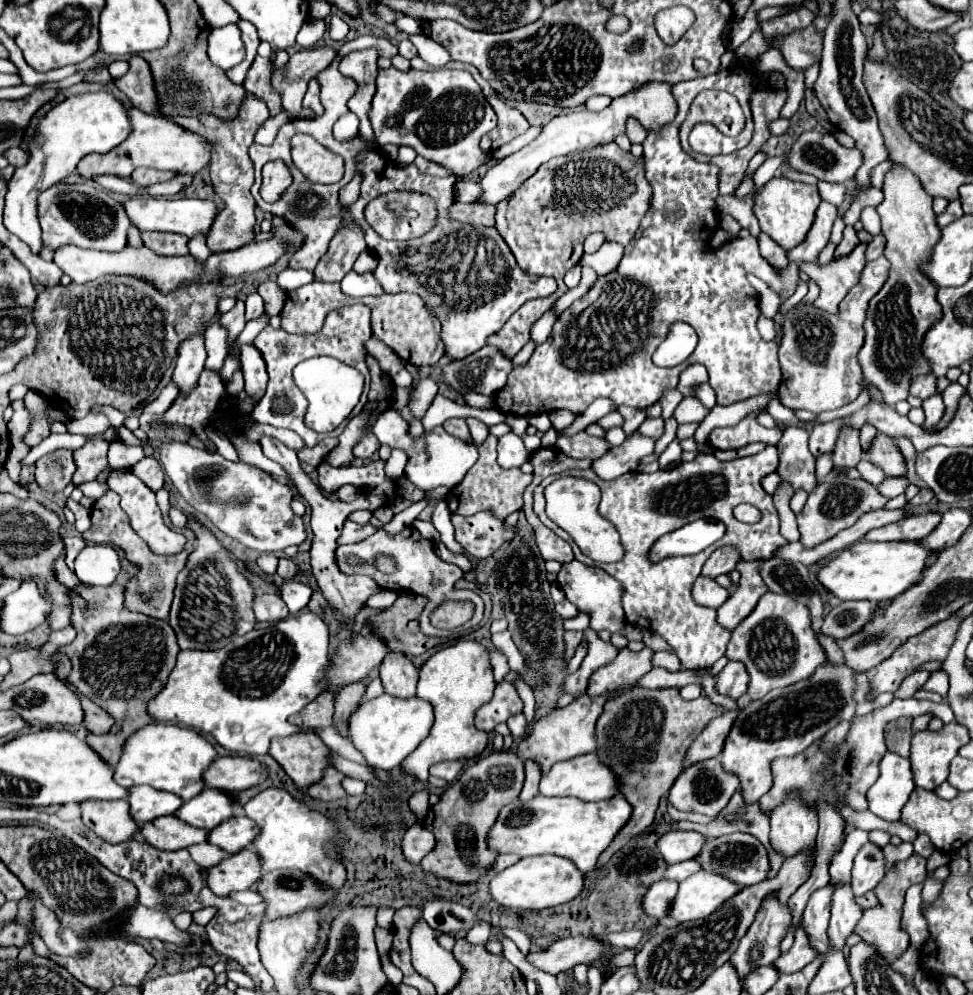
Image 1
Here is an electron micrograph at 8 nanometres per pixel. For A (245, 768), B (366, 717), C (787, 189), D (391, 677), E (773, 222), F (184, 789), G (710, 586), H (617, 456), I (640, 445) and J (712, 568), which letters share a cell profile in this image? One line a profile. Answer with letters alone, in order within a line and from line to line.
A
B
C E
D
F
G
H I
J

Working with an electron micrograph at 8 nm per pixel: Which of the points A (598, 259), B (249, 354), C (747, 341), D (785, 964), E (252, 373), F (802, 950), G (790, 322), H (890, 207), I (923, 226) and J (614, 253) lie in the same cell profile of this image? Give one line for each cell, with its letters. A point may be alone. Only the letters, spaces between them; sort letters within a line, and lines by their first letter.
A J
B E
C
D F
G
H I

